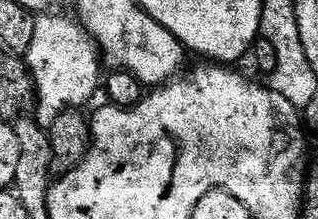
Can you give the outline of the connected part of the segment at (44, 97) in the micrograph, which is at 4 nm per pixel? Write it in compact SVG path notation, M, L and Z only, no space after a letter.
M76 19L73 20L63 21L61 28L57 24L38 23L35 42L31 42L27 53L39 108L41 104L40 119L45 122L52 121L55 114L81 106L77 104L87 103L96 94L97 87L103 84L103 60L99 49L84 27Z

